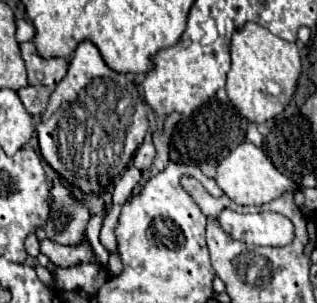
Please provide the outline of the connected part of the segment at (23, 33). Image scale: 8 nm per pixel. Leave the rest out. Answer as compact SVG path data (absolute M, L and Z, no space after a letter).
M18 20L16 24L18 24L16 40L18 40L20 44L22 44L22 42L30 42L30 40L34 40L34 34L36 34L36 30L34 30L34 26L32 26L30 22L26 22L26 20Z

